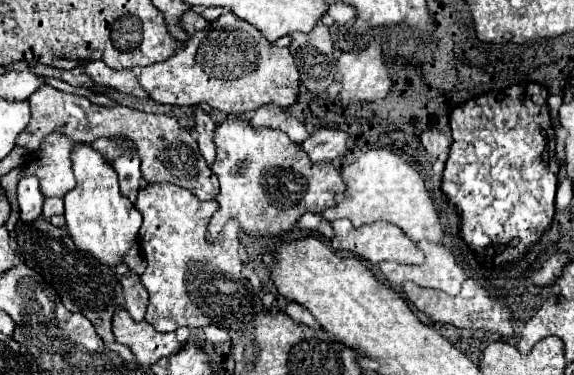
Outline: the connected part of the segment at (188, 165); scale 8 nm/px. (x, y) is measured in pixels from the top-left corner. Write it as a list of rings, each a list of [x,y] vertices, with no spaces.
[[[42,86],[42,90],[34,92],[28,102],[32,110],[30,124],[16,138],[16,146],[22,146],[28,152],[36,152],[42,140],[54,130],[80,142],[90,142],[100,136],[126,134],[138,146],[138,156],[142,160],[142,178],[148,184],[176,184],[190,190],[200,200],[212,200],[214,194],[218,194],[218,178],[202,158],[194,134],[182,128],[172,116],[146,114],[120,104],[98,106],[92,104],[86,96],[60,92],[52,86]]]

